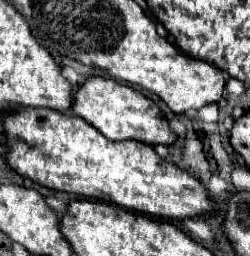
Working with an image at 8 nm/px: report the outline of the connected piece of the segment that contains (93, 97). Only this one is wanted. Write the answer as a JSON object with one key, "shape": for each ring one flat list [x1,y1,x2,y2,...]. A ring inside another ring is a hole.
{"shape":[[86,77,86,81,76,87,70,109,74,115,94,125,110,141,134,139,134,141,142,141,148,145,158,145,158,143,172,145,176,141,176,133,170,129,160,107,152,99,142,95,140,91,132,89,130,85,118,83,114,79]]}

